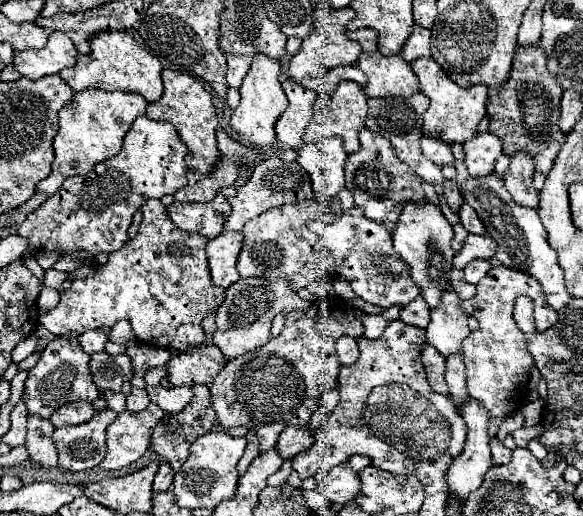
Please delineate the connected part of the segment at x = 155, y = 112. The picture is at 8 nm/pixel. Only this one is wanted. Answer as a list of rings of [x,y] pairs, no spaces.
[[[163,70],[161,78],[163,78],[163,86],[165,86],[163,96],[157,102],[149,102],[145,116],[153,118],[153,120],[171,122],[177,128],[179,138],[187,146],[185,164],[189,168],[195,168],[195,170],[205,172],[205,174],[211,172],[217,158],[219,158],[217,140],[215,140],[215,130],[219,128],[219,120],[215,114],[211,94],[203,88],[203,84],[197,78],[193,78],[189,74],[181,74],[175,70]]]

